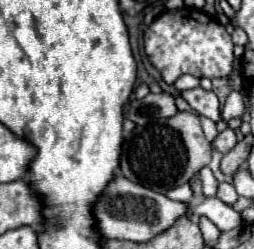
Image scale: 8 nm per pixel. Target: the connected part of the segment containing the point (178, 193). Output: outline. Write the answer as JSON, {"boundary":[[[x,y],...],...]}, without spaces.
{"boundary":[[[185,183],[185,185],[181,185],[181,187],[169,189],[165,195],[167,195],[169,199],[173,199],[173,201],[189,201],[189,199],[191,199],[191,195],[193,195],[193,191],[191,191],[189,183]]]}

